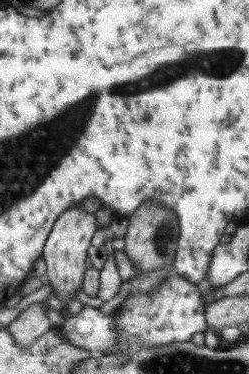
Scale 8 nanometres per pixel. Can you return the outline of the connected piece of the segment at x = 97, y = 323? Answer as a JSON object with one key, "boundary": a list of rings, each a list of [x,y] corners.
{"boundary":[[[84,306],[77,315],[71,315],[59,326],[59,333],[76,348],[108,354],[116,344],[116,321],[112,314],[104,315],[98,309]]]}

